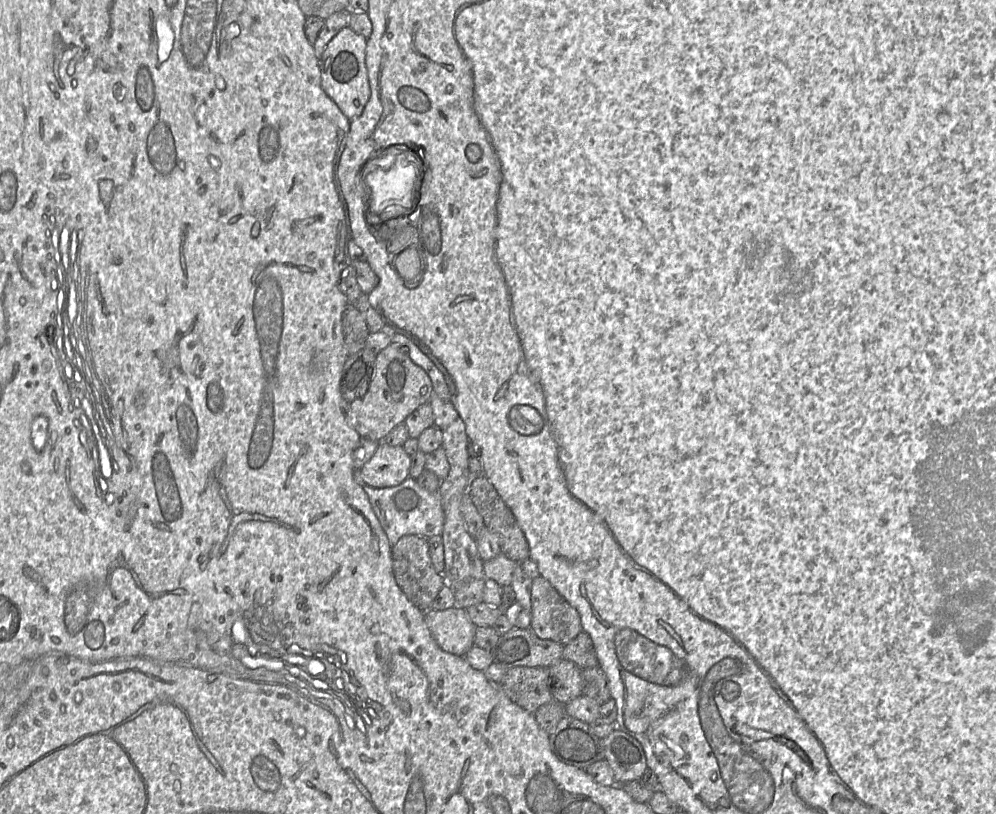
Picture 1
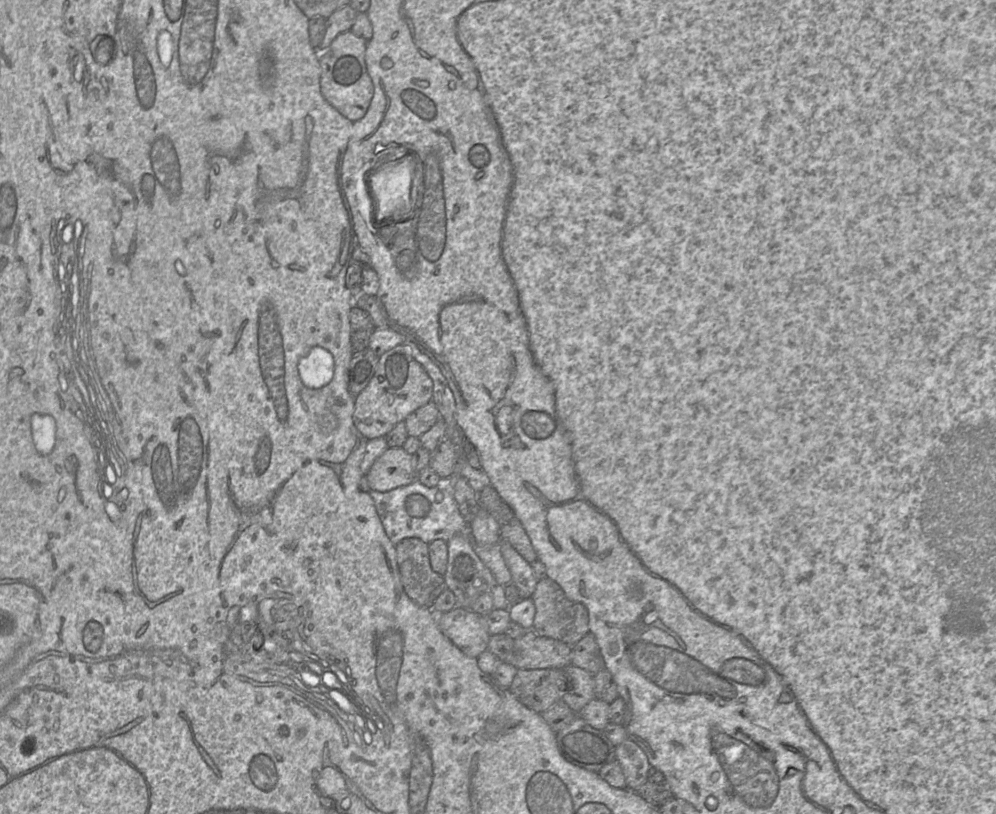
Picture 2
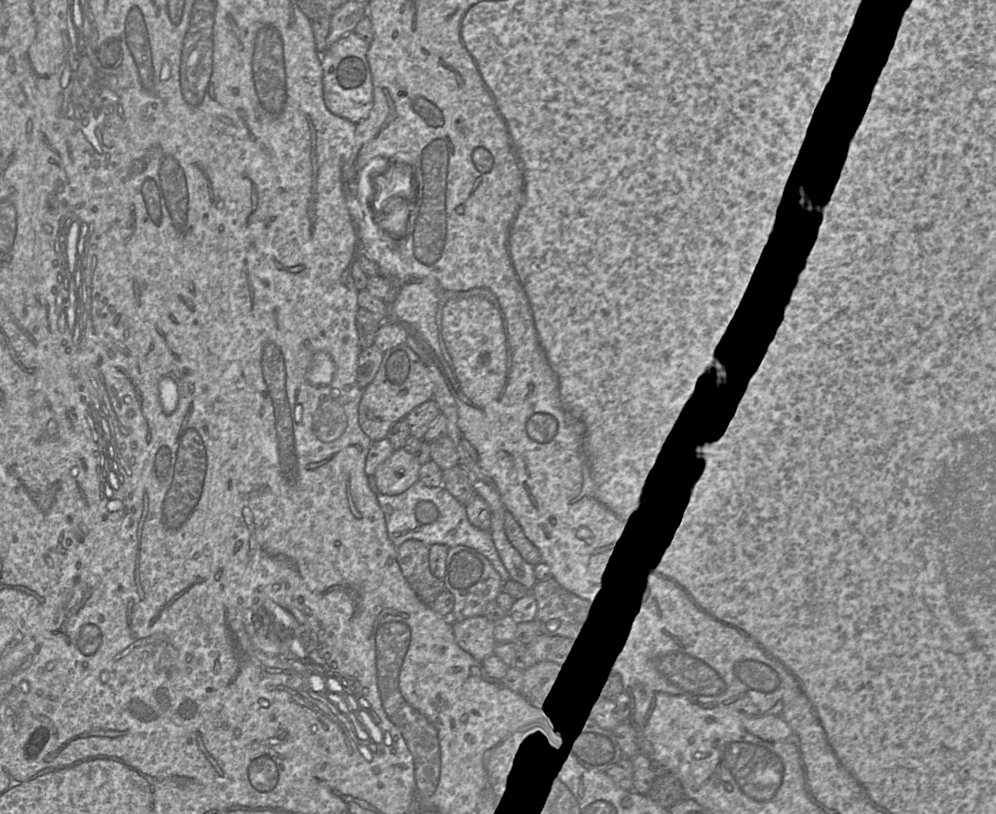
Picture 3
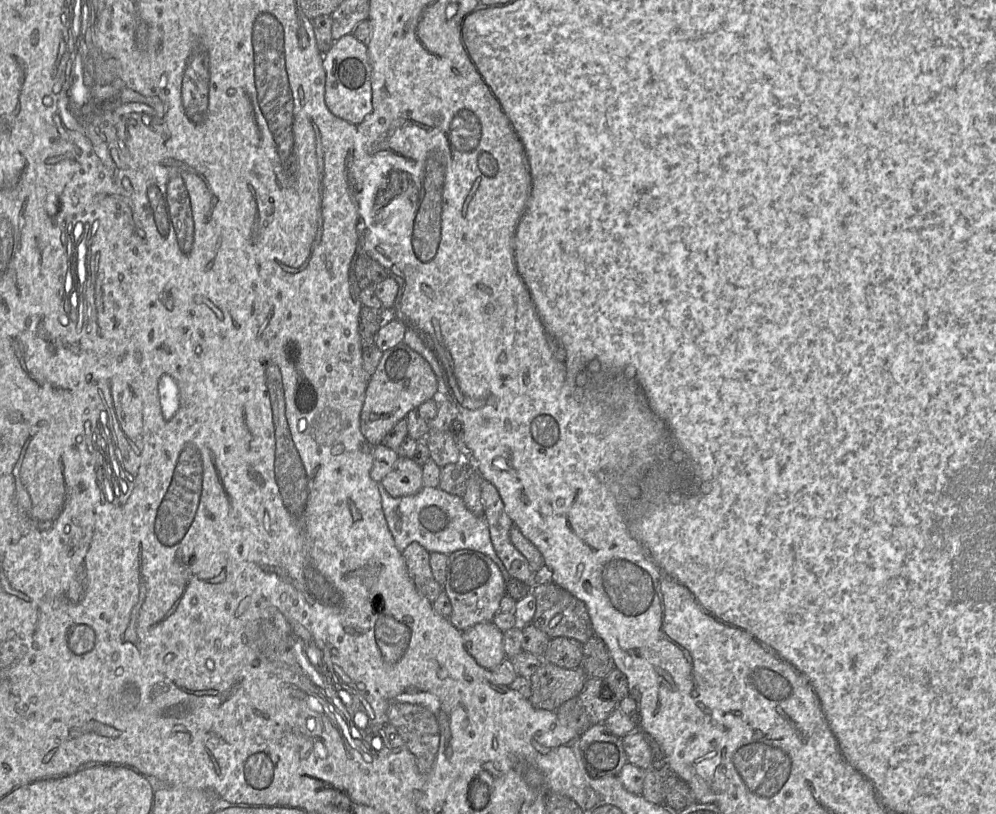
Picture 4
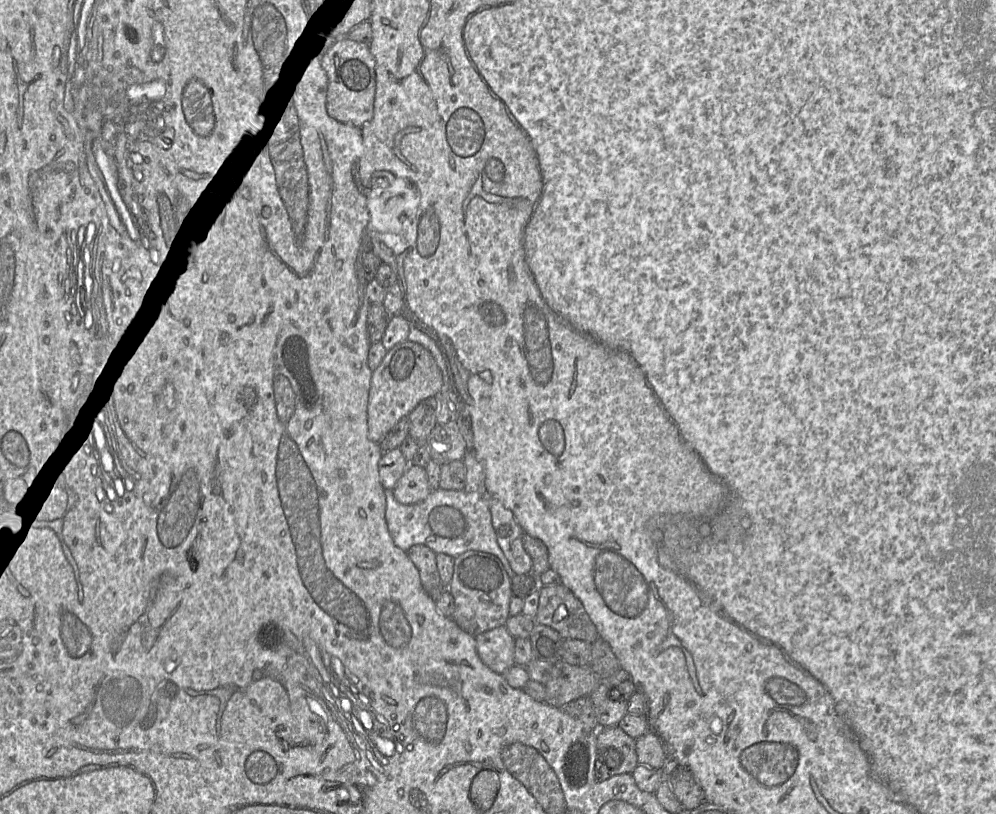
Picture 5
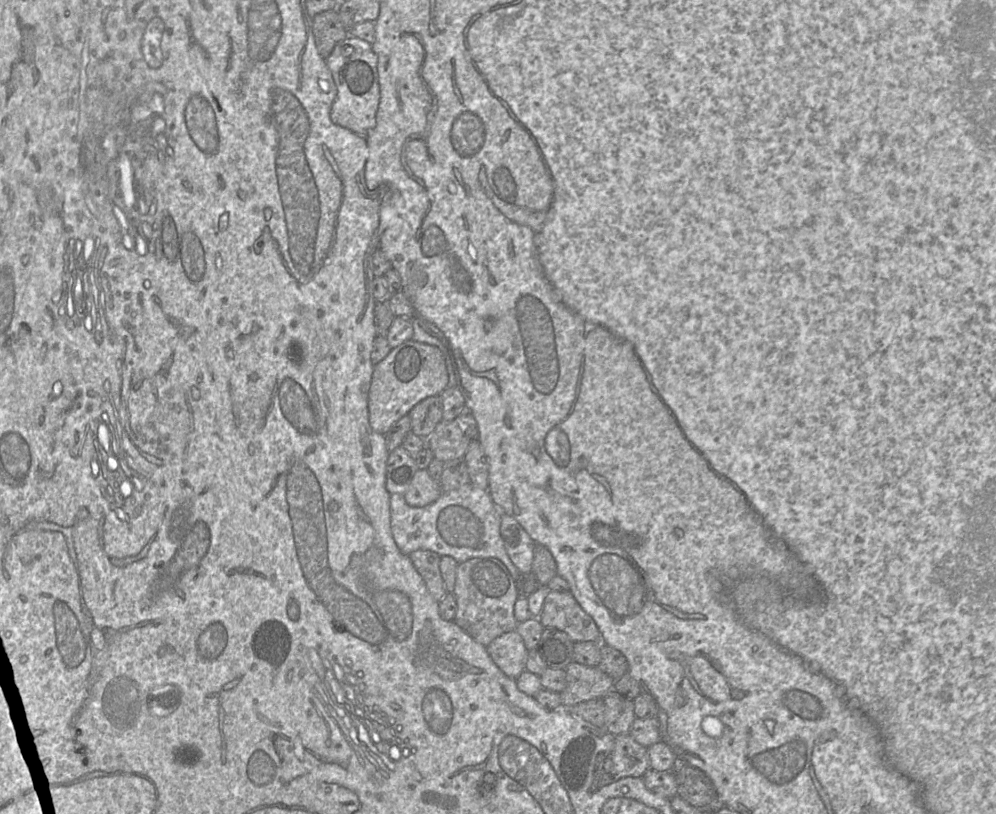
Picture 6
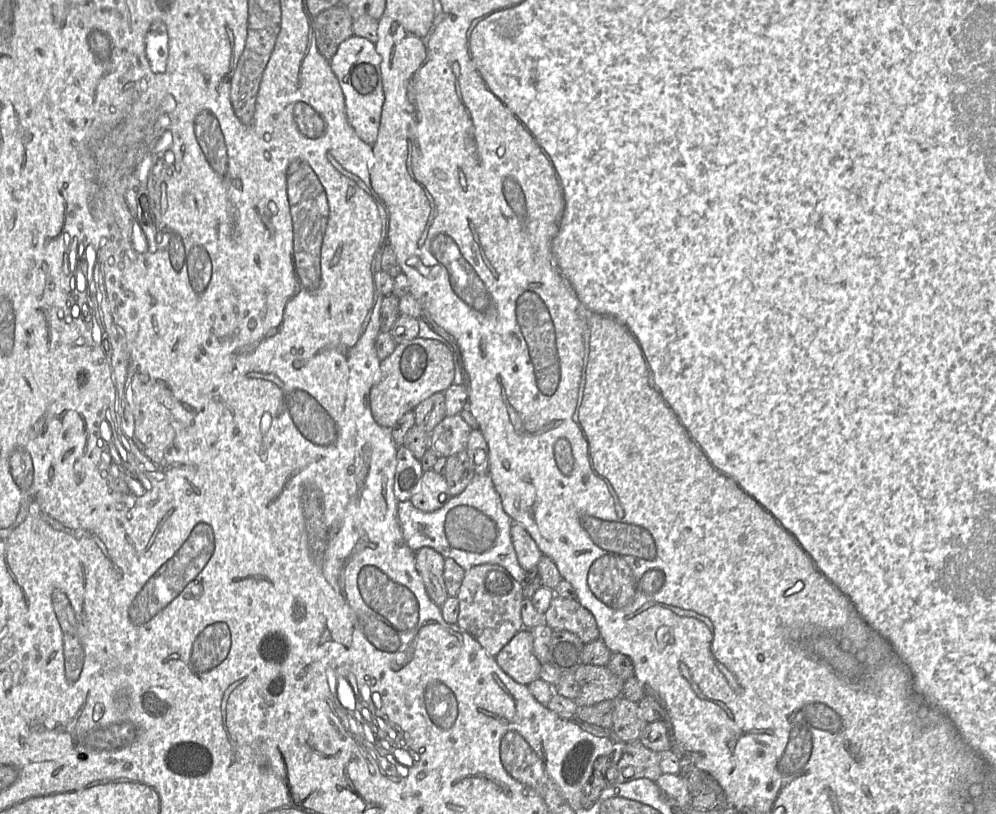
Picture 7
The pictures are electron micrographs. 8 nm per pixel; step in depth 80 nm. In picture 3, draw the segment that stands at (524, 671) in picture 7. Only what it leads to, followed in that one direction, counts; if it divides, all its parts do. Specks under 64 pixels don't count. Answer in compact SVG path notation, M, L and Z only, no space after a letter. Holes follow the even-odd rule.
M484 616L455 621L452 629L458 645L479 662L494 654L494 622Z

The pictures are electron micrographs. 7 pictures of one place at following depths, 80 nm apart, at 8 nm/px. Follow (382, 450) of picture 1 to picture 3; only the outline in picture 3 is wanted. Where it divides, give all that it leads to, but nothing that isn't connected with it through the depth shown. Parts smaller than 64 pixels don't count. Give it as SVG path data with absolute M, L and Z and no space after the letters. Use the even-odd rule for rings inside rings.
M403 447L395 449L393 453L376 468L374 474L378 491L386 495L398 495L419 481L419 471L421 465L413 454L406 452Z

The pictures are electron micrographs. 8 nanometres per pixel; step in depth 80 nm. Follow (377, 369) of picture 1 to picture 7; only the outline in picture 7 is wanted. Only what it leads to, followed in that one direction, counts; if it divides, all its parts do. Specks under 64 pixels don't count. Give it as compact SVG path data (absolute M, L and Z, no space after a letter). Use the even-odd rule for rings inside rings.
M415 337L396 344L394 351L380 361L378 381L371 387L369 401L374 420L391 428L407 411L436 392L445 392L455 377L454 351L449 343Z

